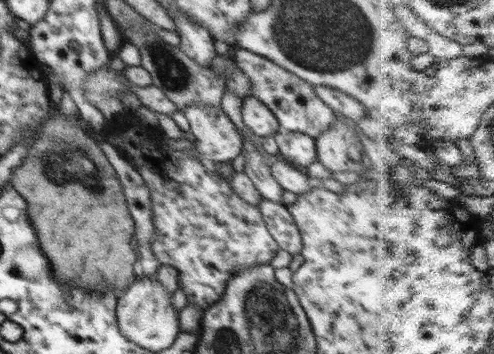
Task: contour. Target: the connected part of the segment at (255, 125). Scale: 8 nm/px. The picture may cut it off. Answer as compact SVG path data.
M252 95L243 100L241 111L243 123L259 137L274 135L281 129L275 114Z

